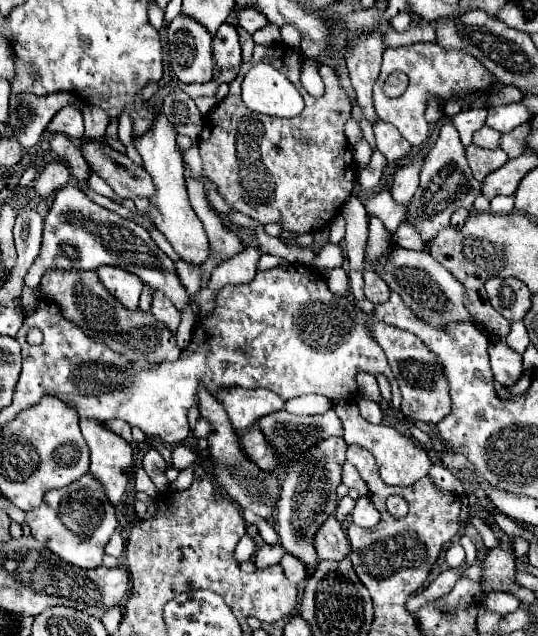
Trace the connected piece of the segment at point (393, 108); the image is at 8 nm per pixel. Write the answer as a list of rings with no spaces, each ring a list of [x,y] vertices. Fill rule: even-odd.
[[[412,44],[412,46],[402,46],[402,48],[386,48],[380,78],[374,84],[374,108],[380,120],[394,124],[398,132],[412,146],[418,146],[428,138],[428,122],[424,118],[428,96],[448,100],[452,96],[464,96],[466,92],[486,90],[494,80],[496,78],[476,58],[464,52],[444,52],[436,44]],[[392,72],[404,72],[410,78],[406,92],[398,98],[388,98],[382,90],[386,78]]]

